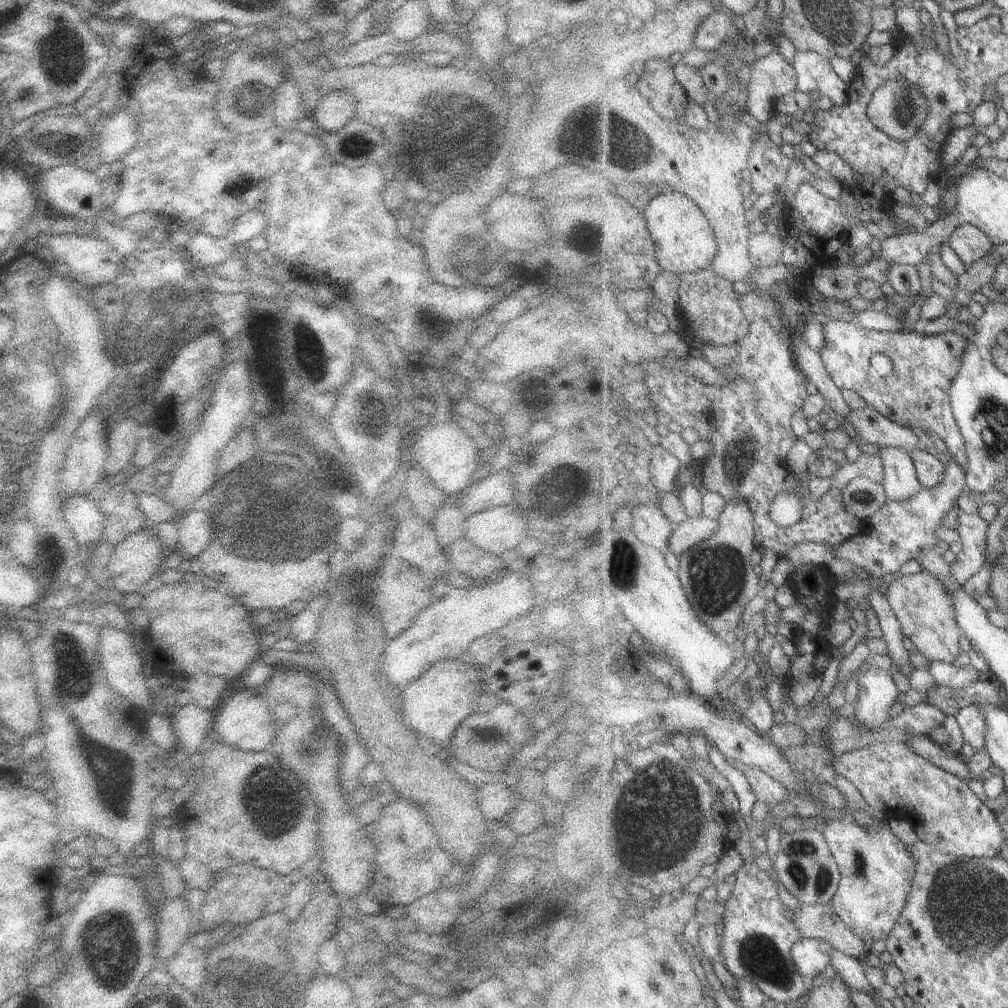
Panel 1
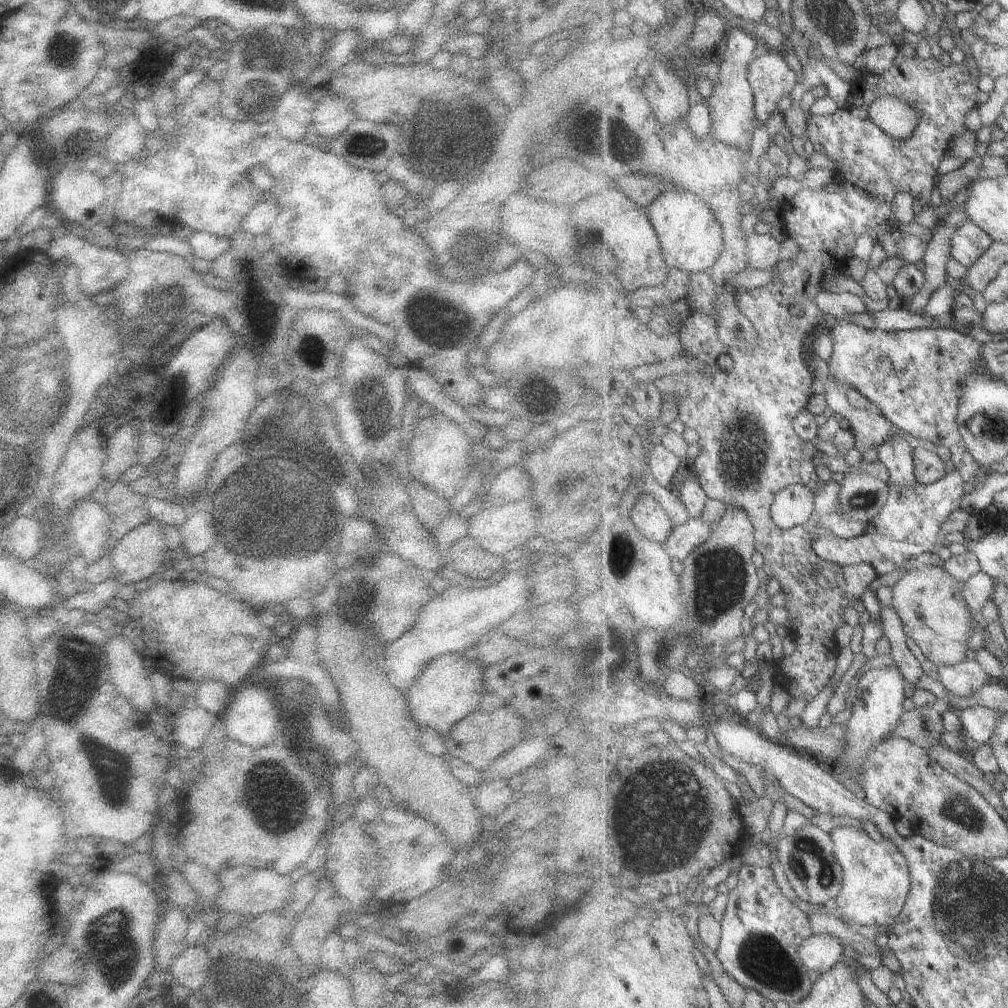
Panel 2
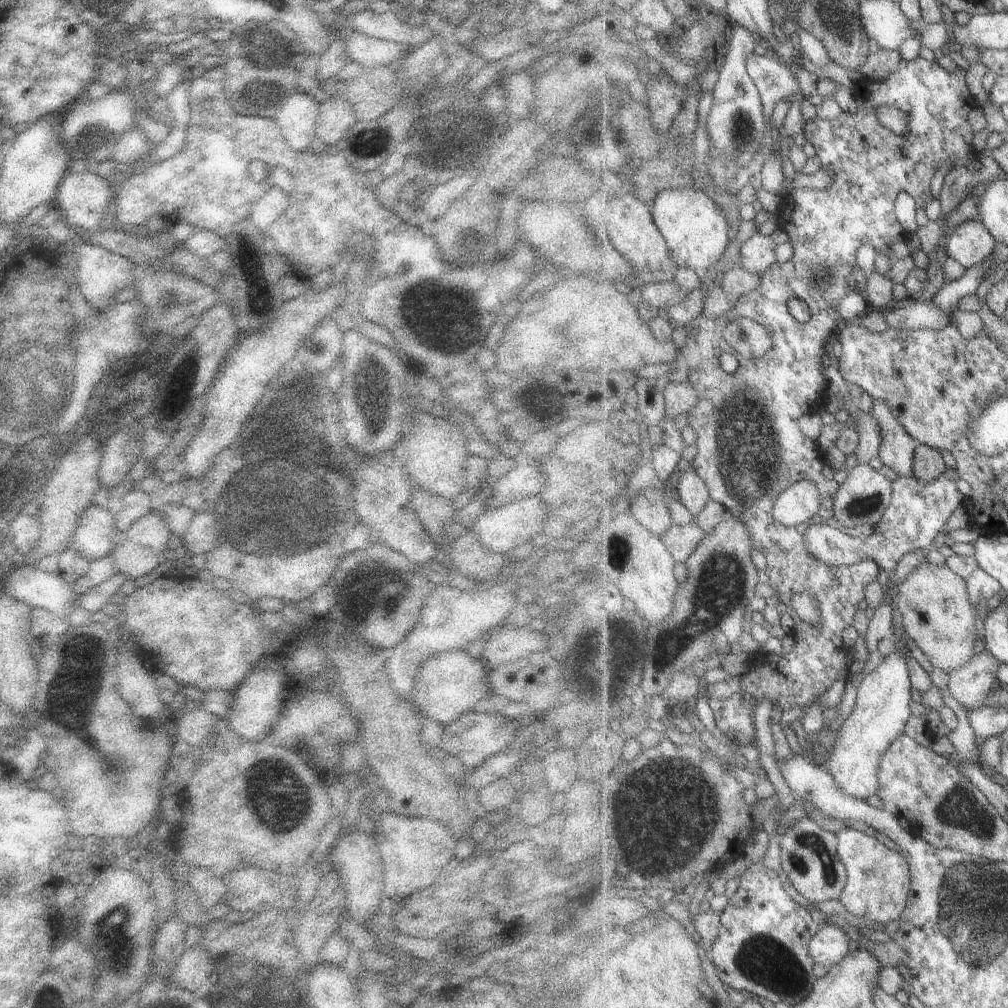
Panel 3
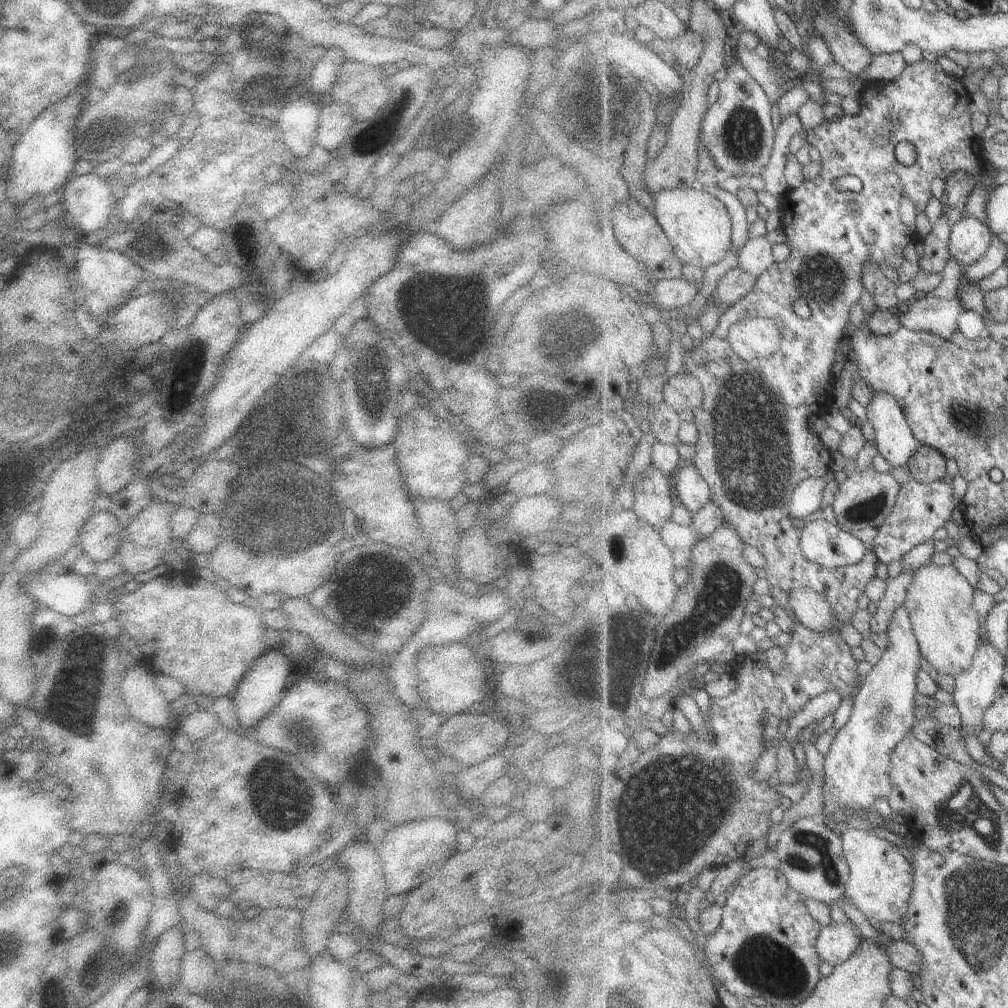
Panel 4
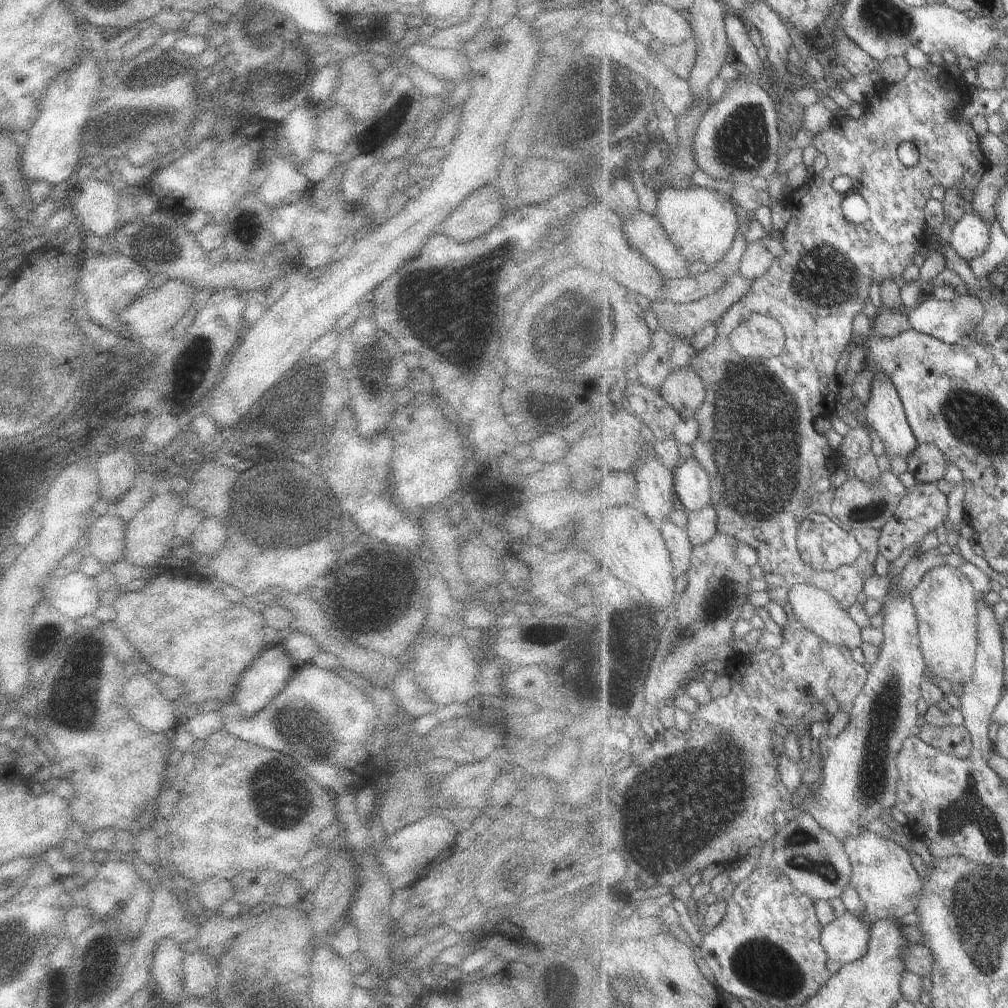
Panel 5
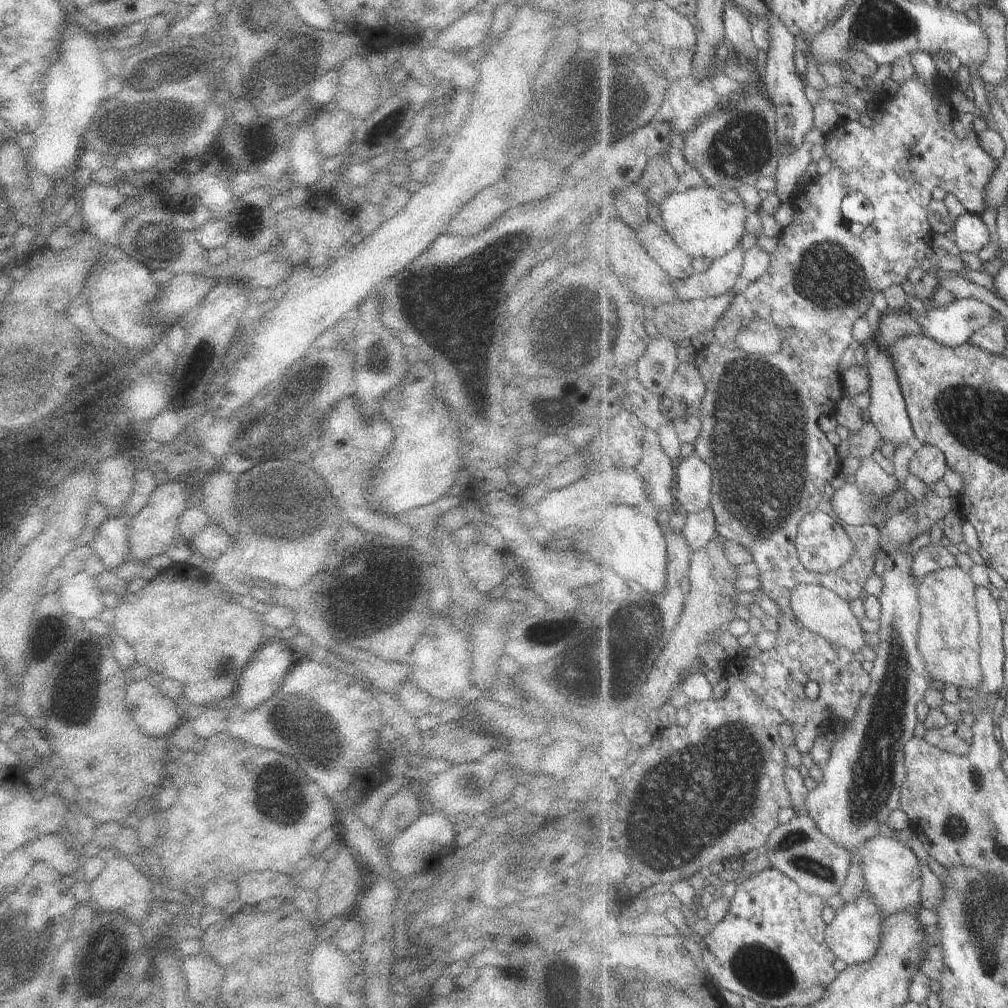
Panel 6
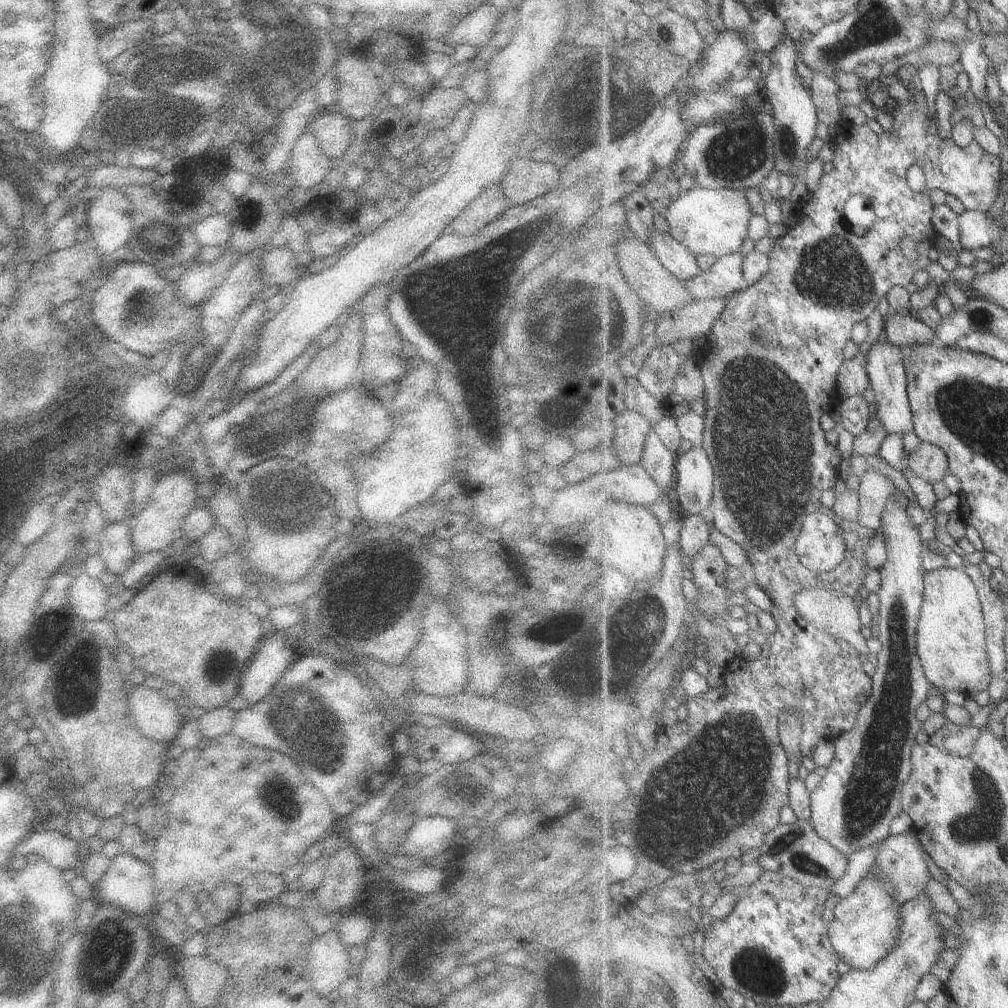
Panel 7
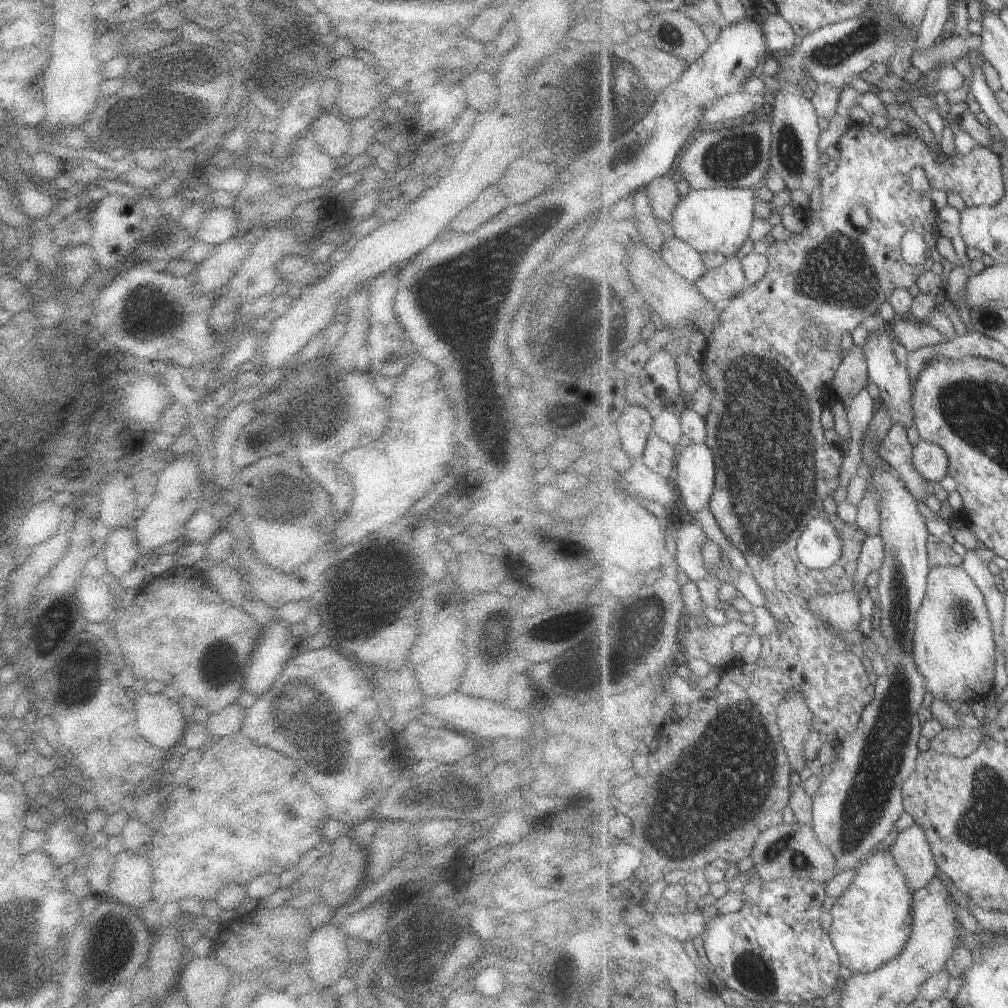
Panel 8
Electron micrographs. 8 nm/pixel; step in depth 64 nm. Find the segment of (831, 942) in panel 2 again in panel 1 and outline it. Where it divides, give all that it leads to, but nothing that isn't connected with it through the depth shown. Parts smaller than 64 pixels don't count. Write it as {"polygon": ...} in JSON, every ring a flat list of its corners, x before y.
{"polygon":[[803,938,792,950,791,957,805,978,815,978,832,964,834,946,826,940]]}

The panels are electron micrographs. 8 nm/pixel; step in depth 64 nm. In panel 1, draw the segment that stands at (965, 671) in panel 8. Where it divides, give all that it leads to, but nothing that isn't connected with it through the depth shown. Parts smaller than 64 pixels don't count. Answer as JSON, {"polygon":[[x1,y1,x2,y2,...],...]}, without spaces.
{"polygon":[[922,569,908,575,899,575,886,592,891,608,902,626,903,634,929,661,954,663,963,652,959,640,964,636,956,621,956,606,948,586,937,575]]}

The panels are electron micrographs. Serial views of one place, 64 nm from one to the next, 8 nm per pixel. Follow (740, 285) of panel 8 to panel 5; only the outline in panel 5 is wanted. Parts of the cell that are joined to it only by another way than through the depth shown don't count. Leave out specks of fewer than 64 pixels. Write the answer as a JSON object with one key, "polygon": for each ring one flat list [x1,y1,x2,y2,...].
{"polygon":[[733,198,732,201,738,206,740,212,740,232,732,248,719,262,709,266,707,272,694,277,667,279,664,284,664,300,677,303,692,303,701,300,725,286,730,276,741,272,740,264,748,245,745,233,749,228,747,217,751,213,739,206]]}

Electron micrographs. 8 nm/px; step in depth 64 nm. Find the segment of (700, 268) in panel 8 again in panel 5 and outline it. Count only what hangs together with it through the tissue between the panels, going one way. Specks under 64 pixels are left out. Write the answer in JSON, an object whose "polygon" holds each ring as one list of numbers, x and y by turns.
{"polygon":[[635,211,633,218,623,222,629,242,637,246,666,279,682,279,690,276,690,262,679,252,669,233,656,217]]}

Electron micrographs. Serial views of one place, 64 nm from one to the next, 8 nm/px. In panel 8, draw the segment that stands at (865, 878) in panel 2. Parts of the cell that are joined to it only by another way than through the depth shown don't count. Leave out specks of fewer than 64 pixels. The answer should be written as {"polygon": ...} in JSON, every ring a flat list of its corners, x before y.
{"polygon":[[913,823,900,831,895,843,888,848,896,858,898,867,906,874,913,892,933,880,939,866,932,851,927,831]]}

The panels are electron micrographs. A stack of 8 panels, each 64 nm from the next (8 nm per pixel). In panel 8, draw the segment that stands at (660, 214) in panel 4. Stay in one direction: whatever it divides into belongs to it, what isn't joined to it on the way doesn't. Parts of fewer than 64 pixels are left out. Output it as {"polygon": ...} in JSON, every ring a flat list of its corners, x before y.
{"polygon":[[721,187,718,189,691,189,674,208,671,222,675,236,690,244,700,253,723,253,735,256,749,239,749,230,755,222,756,189]]}

